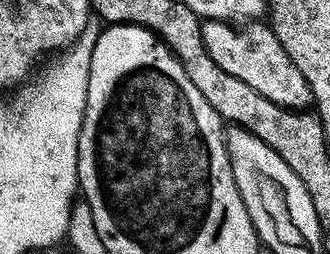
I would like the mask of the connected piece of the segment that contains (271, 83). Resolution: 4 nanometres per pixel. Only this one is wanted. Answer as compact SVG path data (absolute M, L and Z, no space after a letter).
M218 19L202 22L201 37L211 61L219 69L223 69L223 73L243 81L243 85L249 85L251 89L255 89L255 93L259 93L264 99L275 105L290 109L308 108L313 102L309 83L303 77L303 73L299 73L299 69L295 69L295 65L291 61L291 57L287 57L283 45L279 45L277 39L270 38L268 40L269 56L264 59L260 49L247 36L240 35L237 31L240 30L236 26L220 23Z

